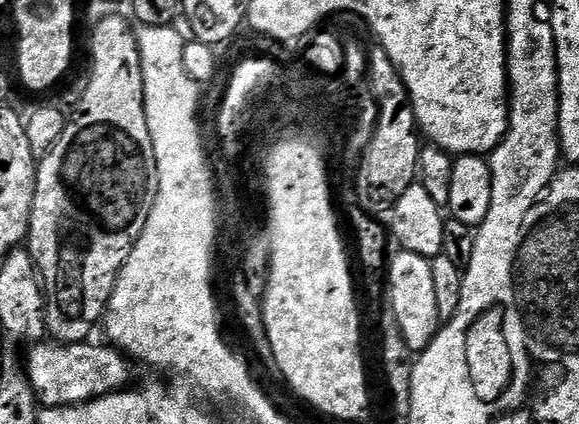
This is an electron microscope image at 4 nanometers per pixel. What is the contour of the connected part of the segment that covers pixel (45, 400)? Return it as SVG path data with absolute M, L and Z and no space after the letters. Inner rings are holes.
M38 342L28 349L29 357L24 357L23 367L37 396L38 405L69 408L72 404L85 404L106 396L109 392L120 392L128 385L125 383L129 380L130 361L112 346L93 343Z

